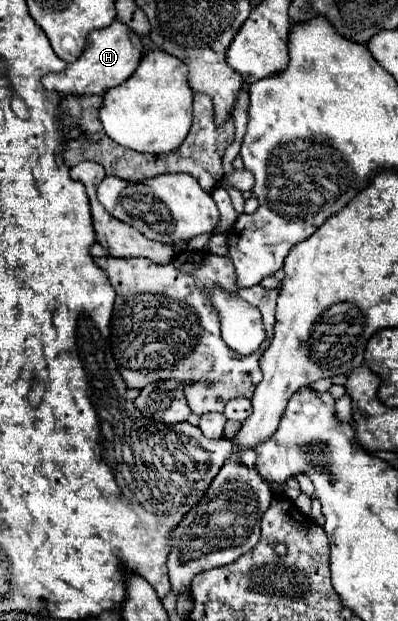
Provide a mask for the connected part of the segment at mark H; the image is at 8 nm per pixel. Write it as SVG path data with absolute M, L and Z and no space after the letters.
M115 19L109 27L89 33L87 47L83 49L81 57L75 63L67 65L63 73L45 75L41 81L47 89L59 91L63 95L103 95L107 89L121 85L135 73L141 55L143 43L137 37L137 33L133 33L123 21Z

